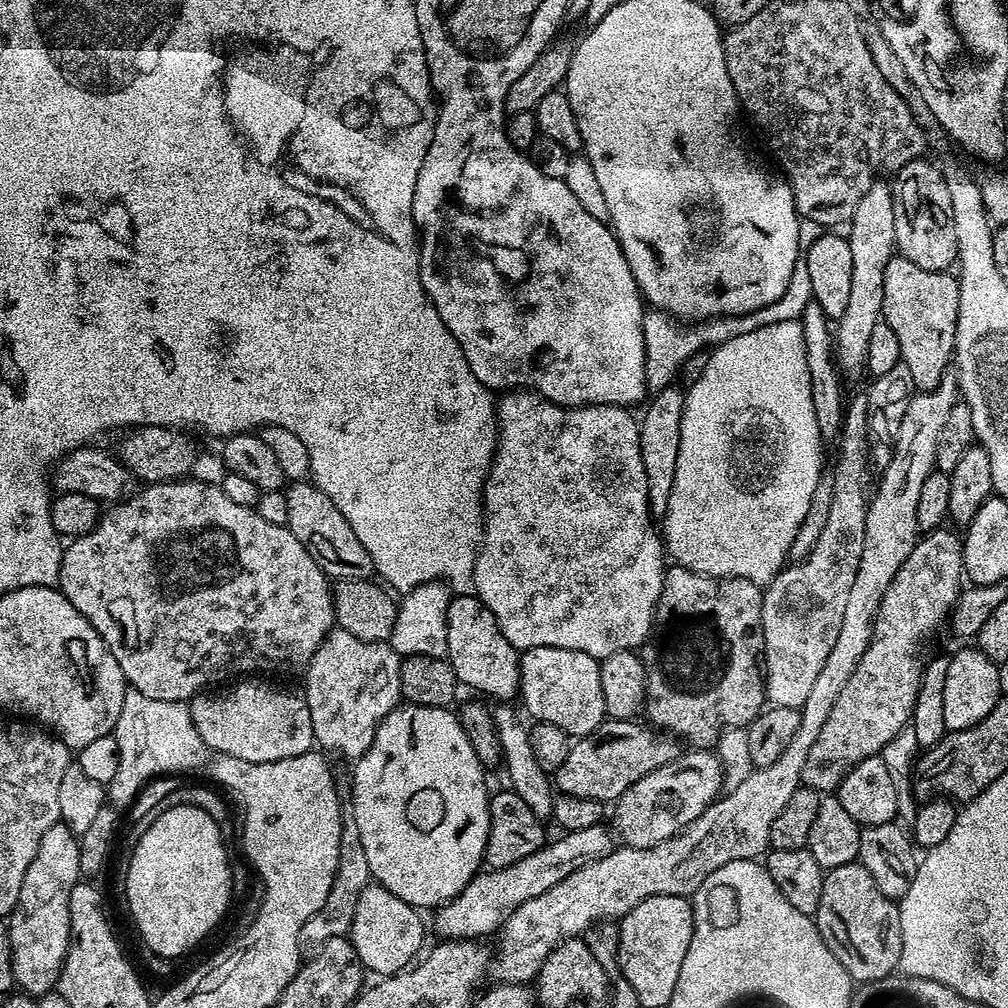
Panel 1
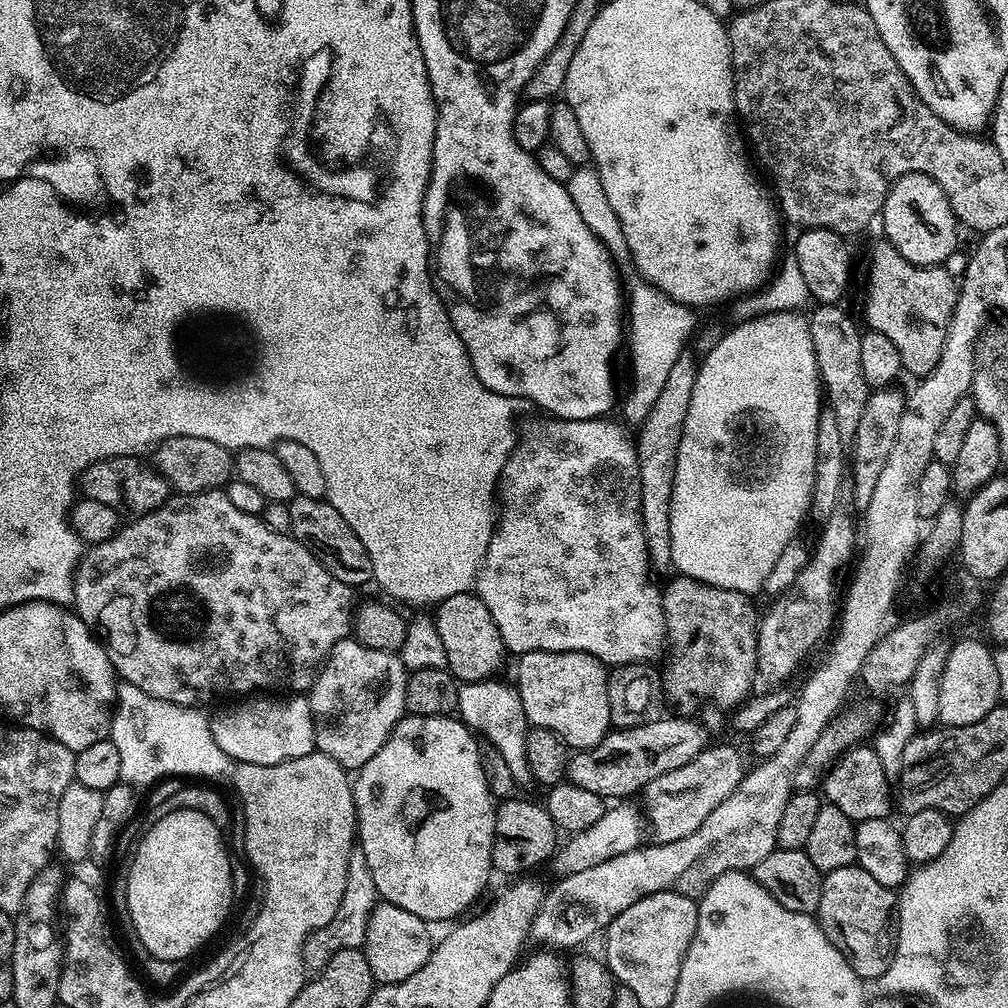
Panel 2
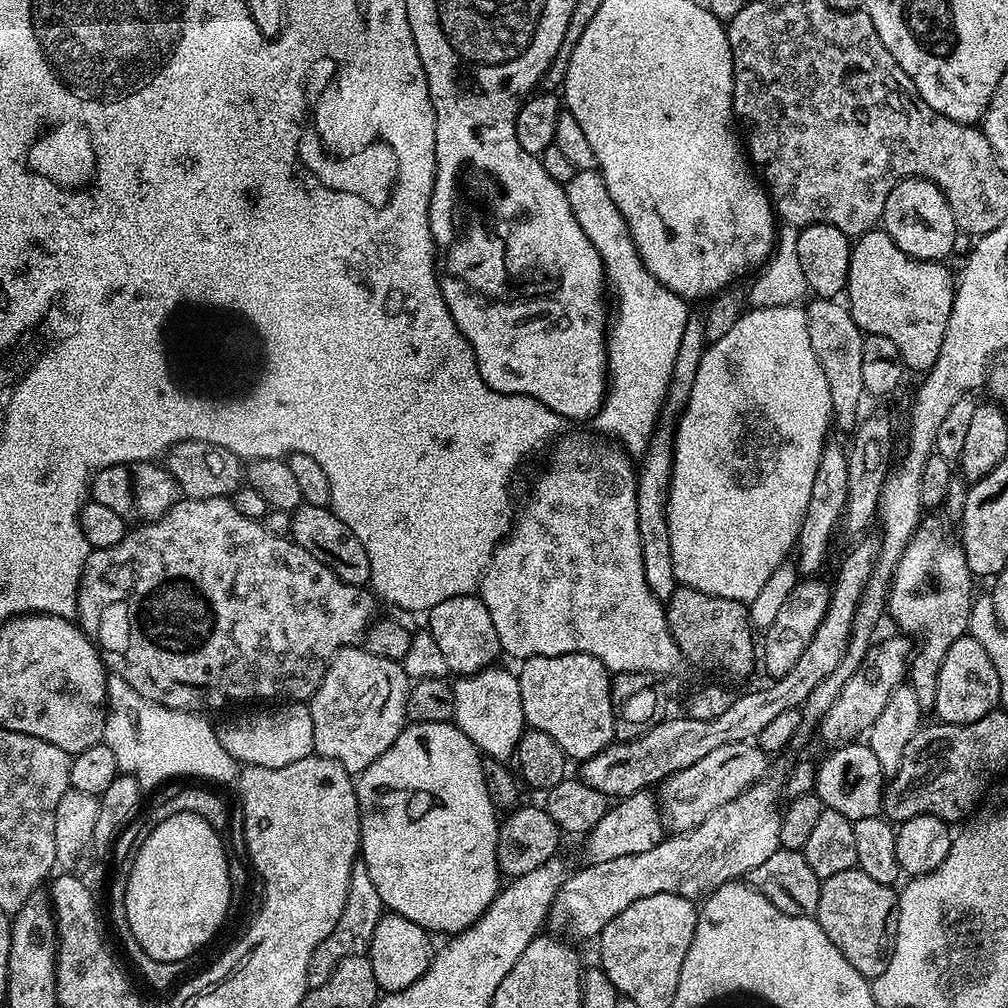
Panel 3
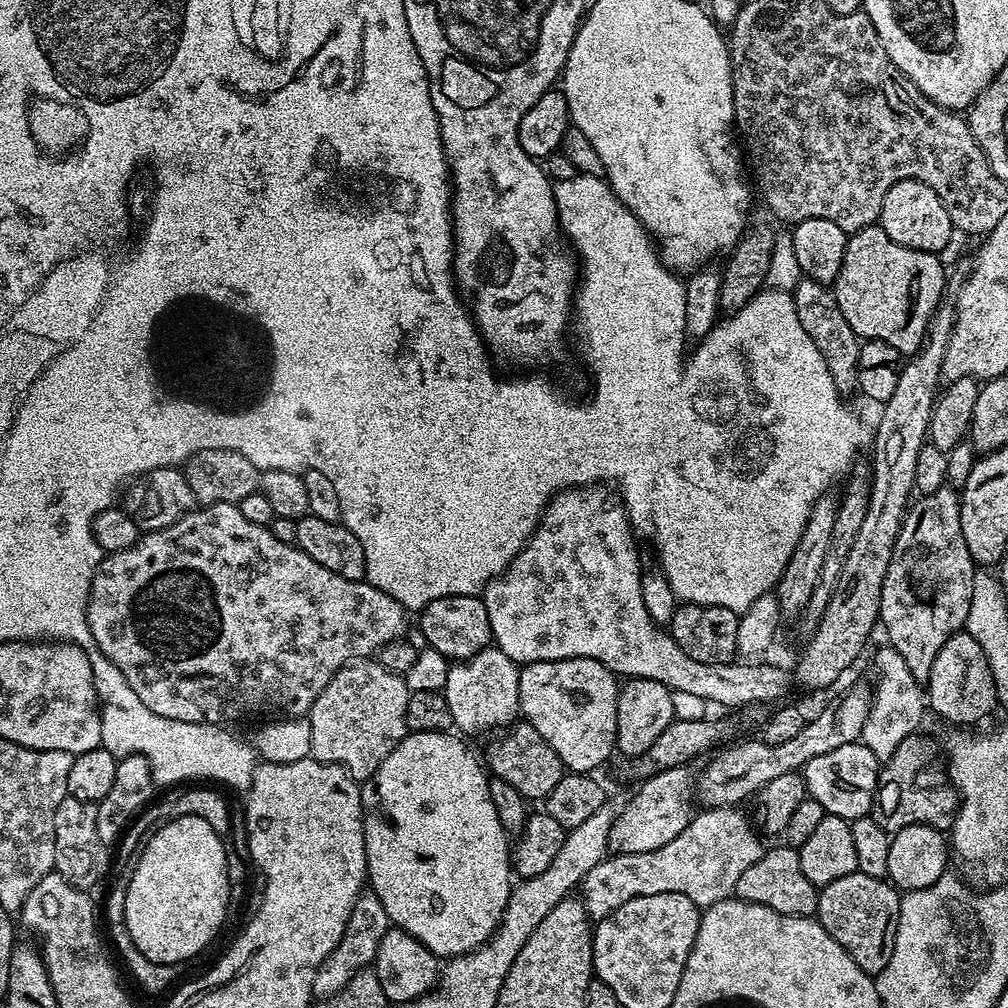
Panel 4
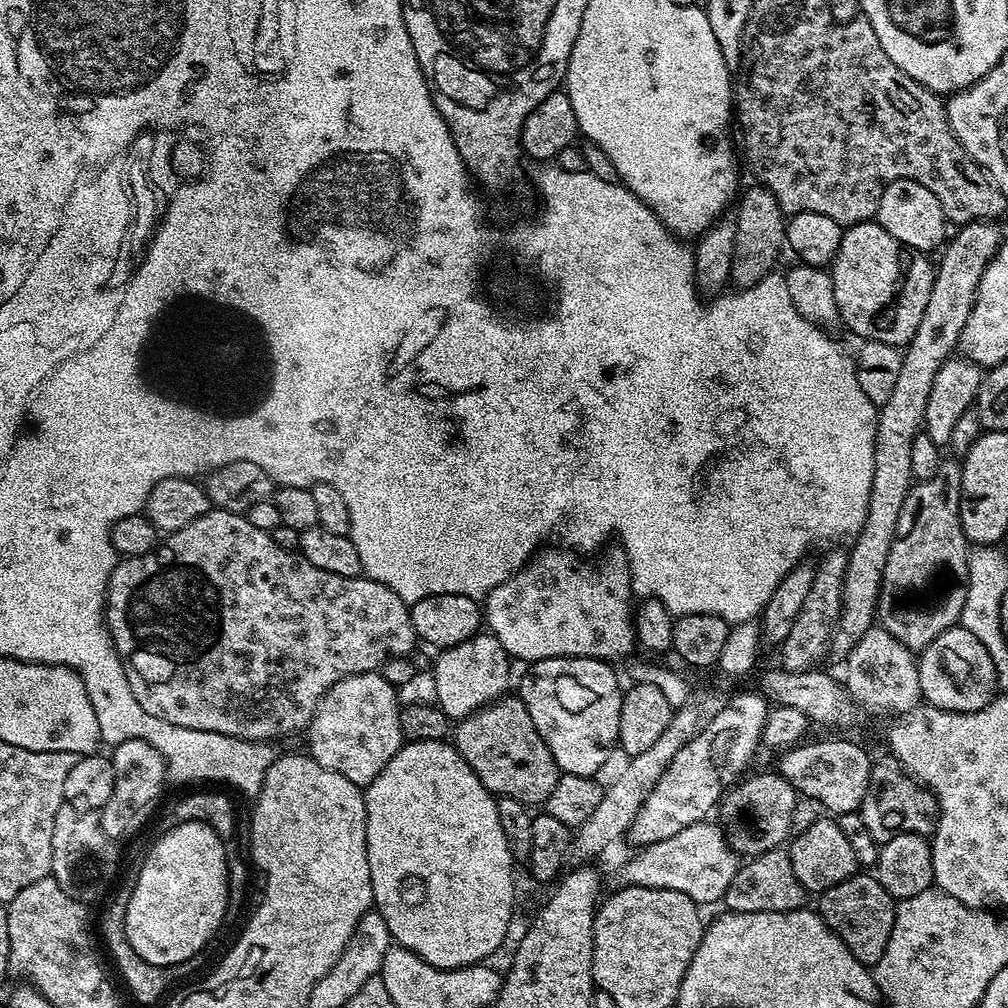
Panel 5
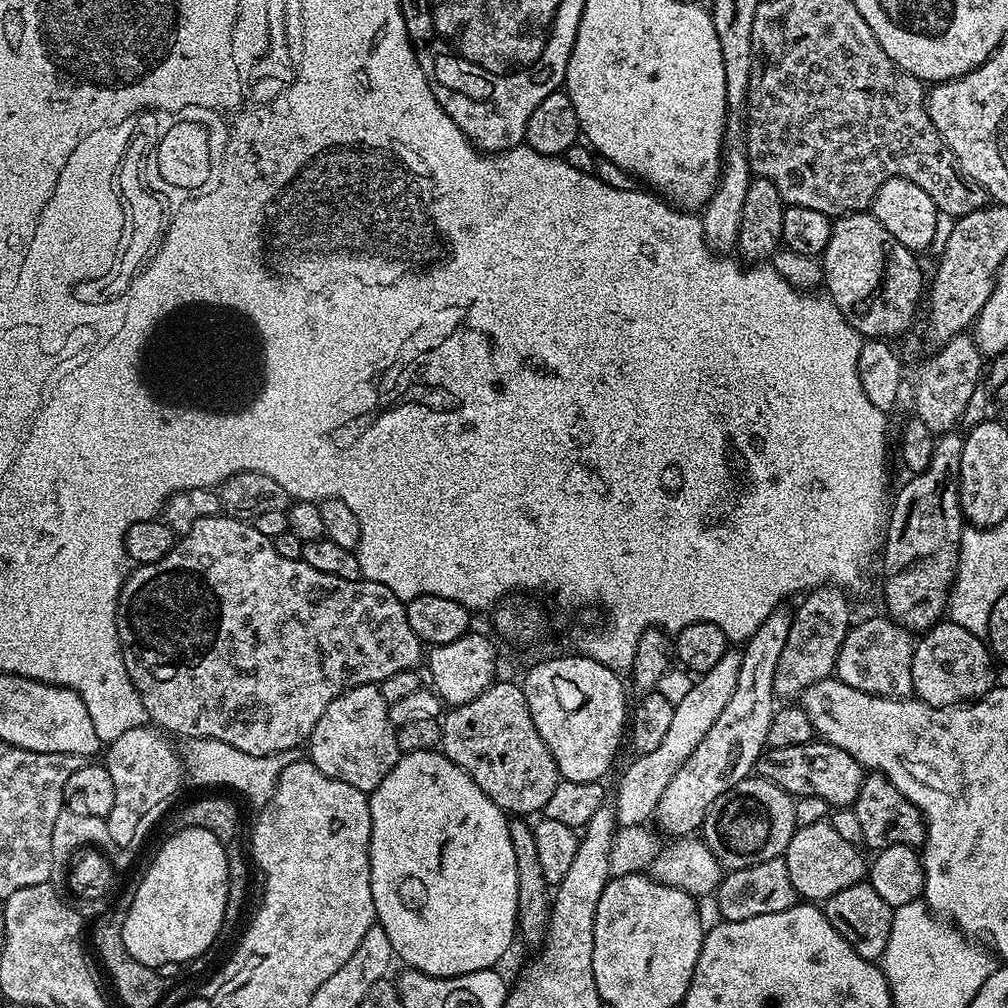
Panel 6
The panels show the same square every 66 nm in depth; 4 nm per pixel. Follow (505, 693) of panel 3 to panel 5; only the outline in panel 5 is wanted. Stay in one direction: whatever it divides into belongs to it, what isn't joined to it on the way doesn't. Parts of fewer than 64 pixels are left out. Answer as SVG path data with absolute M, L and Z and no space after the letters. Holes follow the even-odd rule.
M479 632L456 647L443 649L431 669L438 682L436 704L452 722L465 720L470 712L479 712L509 691L512 658L496 636Z

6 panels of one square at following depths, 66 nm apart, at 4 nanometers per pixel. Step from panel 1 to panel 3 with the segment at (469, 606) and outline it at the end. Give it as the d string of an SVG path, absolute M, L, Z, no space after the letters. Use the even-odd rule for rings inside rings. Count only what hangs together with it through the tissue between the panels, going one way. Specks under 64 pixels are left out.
M479 595L455 596L446 598L446 602L438 602L432 611L427 613L427 631L432 633L434 642L446 657L449 673L457 677L473 676L484 668L493 667L502 656L498 630L494 630L494 622L490 619L490 610L481 602Z

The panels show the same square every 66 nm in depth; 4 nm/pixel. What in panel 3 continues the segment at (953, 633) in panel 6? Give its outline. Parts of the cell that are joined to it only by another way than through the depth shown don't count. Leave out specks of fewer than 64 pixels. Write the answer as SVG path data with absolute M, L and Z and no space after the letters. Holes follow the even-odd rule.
M965 634L946 650L946 658L942 658L942 670L938 670L935 719L945 724L978 722L978 718L986 718L986 714L997 711L999 703L998 675L990 656L981 643Z

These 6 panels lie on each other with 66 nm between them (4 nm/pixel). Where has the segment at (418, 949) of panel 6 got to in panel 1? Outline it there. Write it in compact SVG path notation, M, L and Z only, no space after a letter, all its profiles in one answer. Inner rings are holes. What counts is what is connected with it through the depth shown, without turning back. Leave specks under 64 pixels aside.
M401 703L376 728L374 742L370 742L370 750L362 754L355 761L352 772L352 808L350 814L354 822L358 822L358 834L362 838L362 850L366 850L366 866L368 875L379 887L390 890L398 898L402 898L404 904L411 906L413 910L435 910L447 900L452 900L463 890L473 876L481 871L484 864L484 851L488 841L490 830L490 791L488 784L484 781L486 770L478 762L478 754L474 754L474 746L470 746L470 738L466 738L466 730L462 730L460 717L451 707L435 708L428 705Z

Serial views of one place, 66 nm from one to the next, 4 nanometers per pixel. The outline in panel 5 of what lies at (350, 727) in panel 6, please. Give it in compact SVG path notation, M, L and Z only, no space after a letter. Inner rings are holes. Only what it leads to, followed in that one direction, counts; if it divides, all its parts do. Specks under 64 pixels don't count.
M379 671L363 672L362 674L354 674L353 676L342 678L334 686L330 686L330 690L320 699L316 712L312 715L312 723L306 729L306 737L308 736L307 755L316 760L318 766L326 766L326 770L334 770L334 774L342 774L342 778L350 778L350 782L367 786L370 782L374 782L374 778L378 778L378 774L386 766L386 762L390 762L390 758L394 758L394 754L398 754L398 750L404 747L406 743L402 726L399 724L401 709L402 705L398 695L398 688L388 682Z

